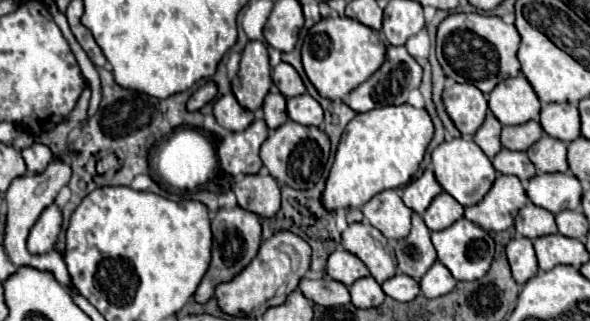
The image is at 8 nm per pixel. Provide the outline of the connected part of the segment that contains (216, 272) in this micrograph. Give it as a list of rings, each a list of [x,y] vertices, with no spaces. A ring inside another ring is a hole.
[[[240,206],[232,208],[232,210],[224,210],[220,208],[216,214],[216,224],[212,220],[212,234],[214,234],[214,248],[212,248],[212,262],[208,272],[204,274],[198,290],[194,292],[194,300],[198,304],[206,304],[212,296],[214,296],[214,288],[216,284],[228,282],[234,276],[238,276],[256,256],[258,248],[260,248],[260,218],[252,212],[242,210]]]

